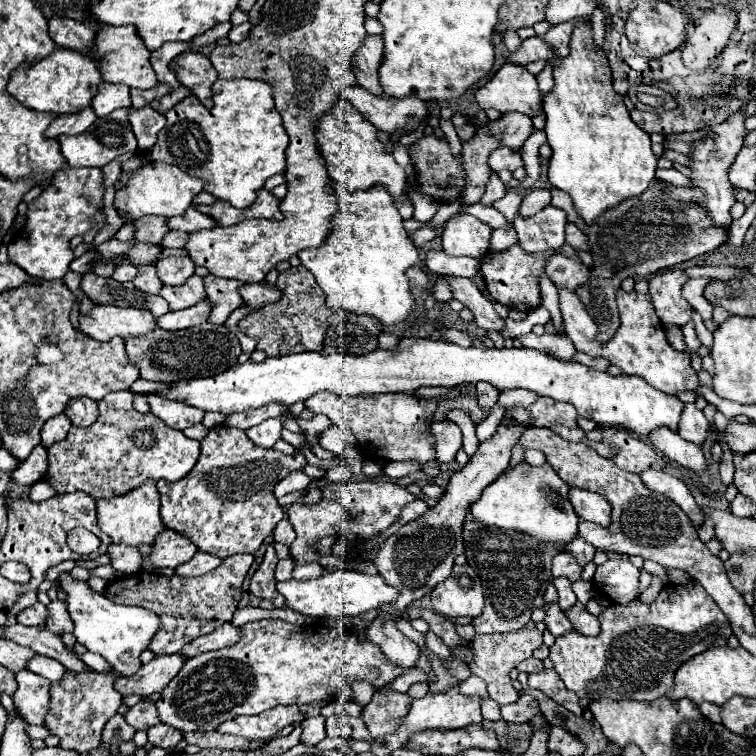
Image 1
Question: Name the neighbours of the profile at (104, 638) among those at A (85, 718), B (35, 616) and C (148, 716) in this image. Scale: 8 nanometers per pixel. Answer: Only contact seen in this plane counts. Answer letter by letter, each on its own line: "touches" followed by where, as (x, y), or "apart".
A: touches (117, 672)
B: apart
C: apart

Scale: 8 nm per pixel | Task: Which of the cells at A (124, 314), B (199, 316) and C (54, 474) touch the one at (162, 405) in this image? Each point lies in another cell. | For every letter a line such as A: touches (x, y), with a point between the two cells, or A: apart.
A: apart
B: apart
C: touches (164, 421)

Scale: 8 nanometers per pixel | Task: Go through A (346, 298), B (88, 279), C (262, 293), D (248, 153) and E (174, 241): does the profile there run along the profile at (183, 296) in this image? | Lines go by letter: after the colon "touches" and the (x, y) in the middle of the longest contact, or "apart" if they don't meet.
A: apart
B: touches (165, 301)
C: apart
D: apart
E: apart

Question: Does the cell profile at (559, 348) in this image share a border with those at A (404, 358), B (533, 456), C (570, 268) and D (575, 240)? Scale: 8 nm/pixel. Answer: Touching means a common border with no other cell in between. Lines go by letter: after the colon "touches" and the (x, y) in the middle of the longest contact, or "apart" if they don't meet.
A: touches (546, 353)
B: apart
C: apart
D: apart

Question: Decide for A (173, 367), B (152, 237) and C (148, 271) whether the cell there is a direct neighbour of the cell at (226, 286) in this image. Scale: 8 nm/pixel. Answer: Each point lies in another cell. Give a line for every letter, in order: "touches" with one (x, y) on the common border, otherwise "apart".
A: touches (215, 323)
B: apart
C: apart

